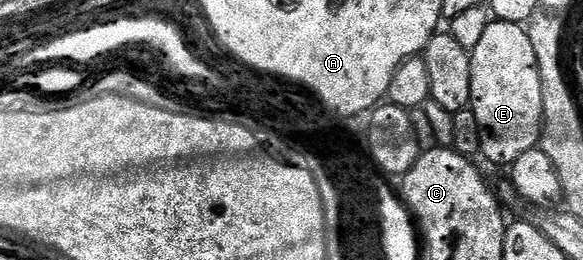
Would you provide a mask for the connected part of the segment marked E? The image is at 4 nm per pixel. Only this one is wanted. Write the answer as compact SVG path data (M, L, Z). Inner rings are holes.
M492 21L480 45L470 52L472 61L472 97L469 110L476 113L482 130L481 154L486 155L490 163L512 165L526 151L533 151L539 146L542 137L542 86L540 73L536 65L536 52L532 50L532 41L526 27L520 23Z

